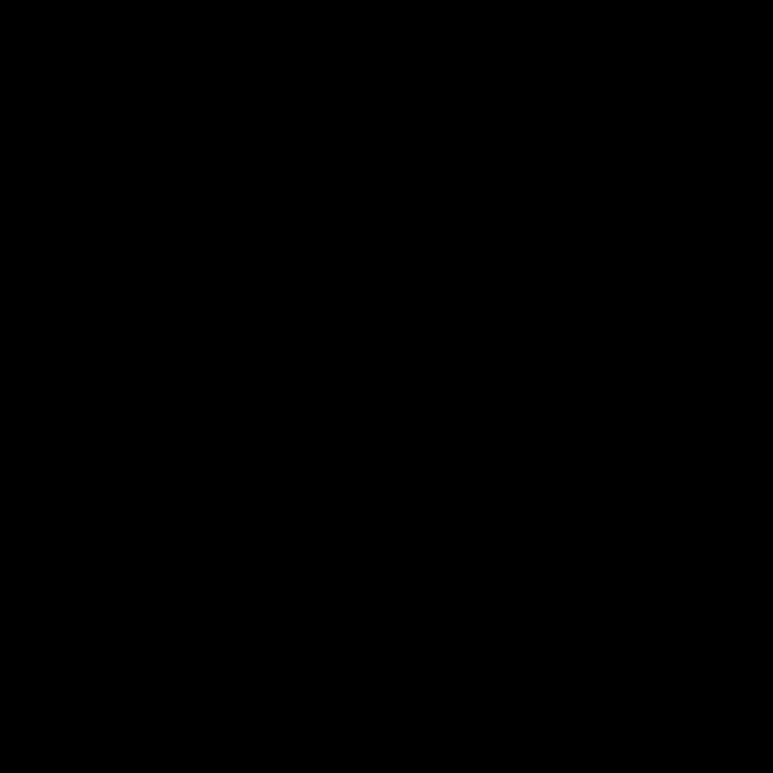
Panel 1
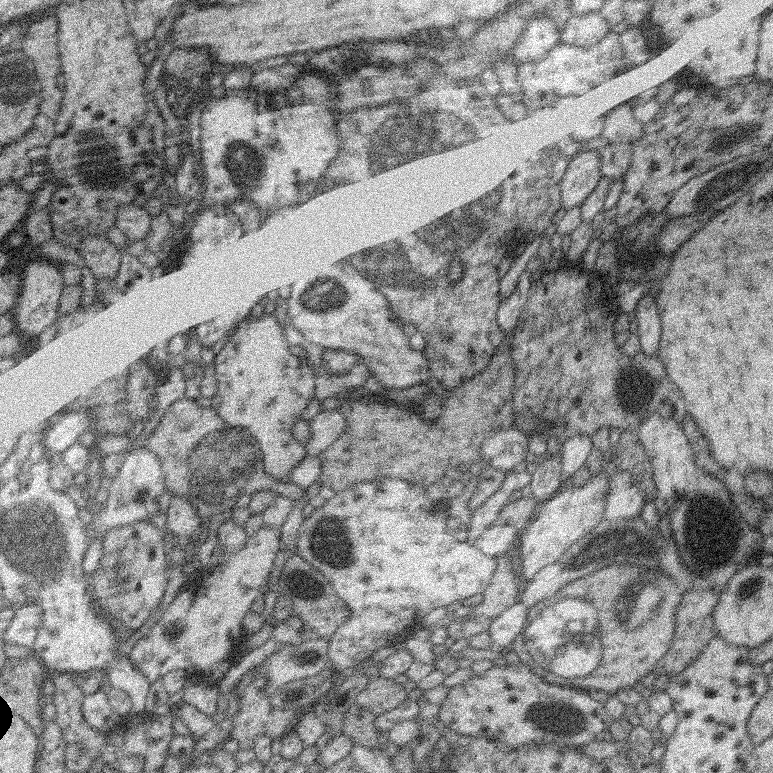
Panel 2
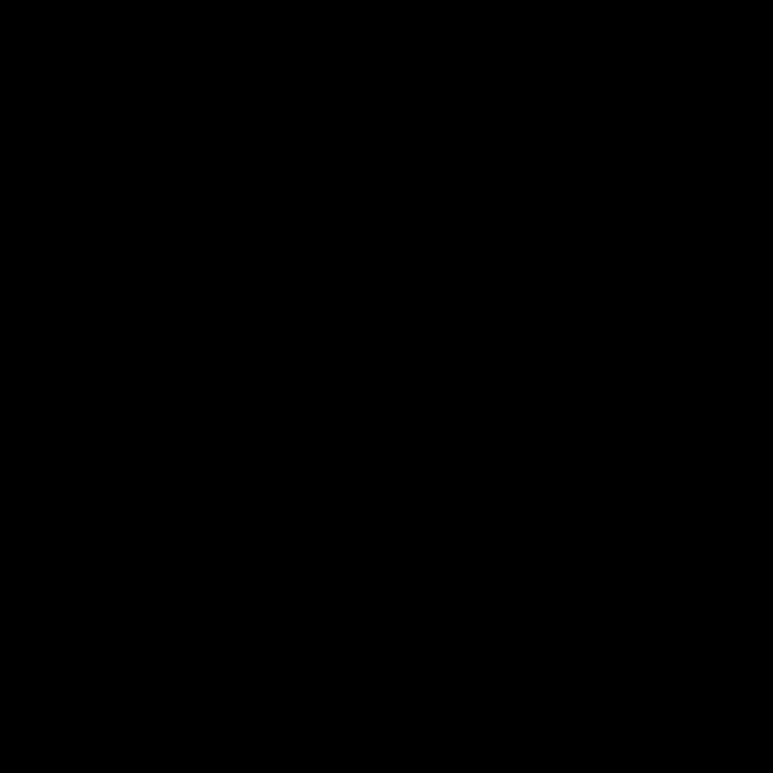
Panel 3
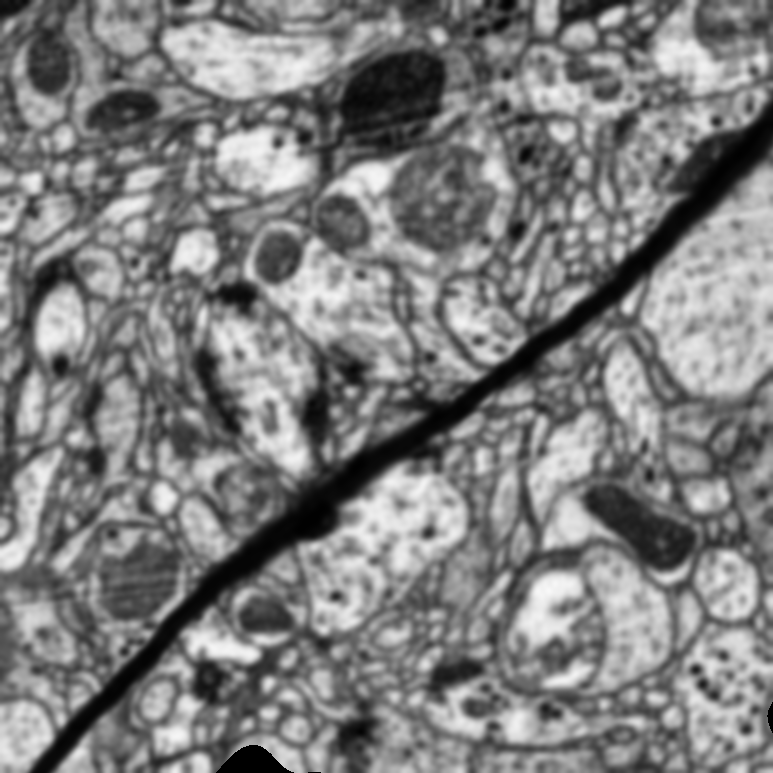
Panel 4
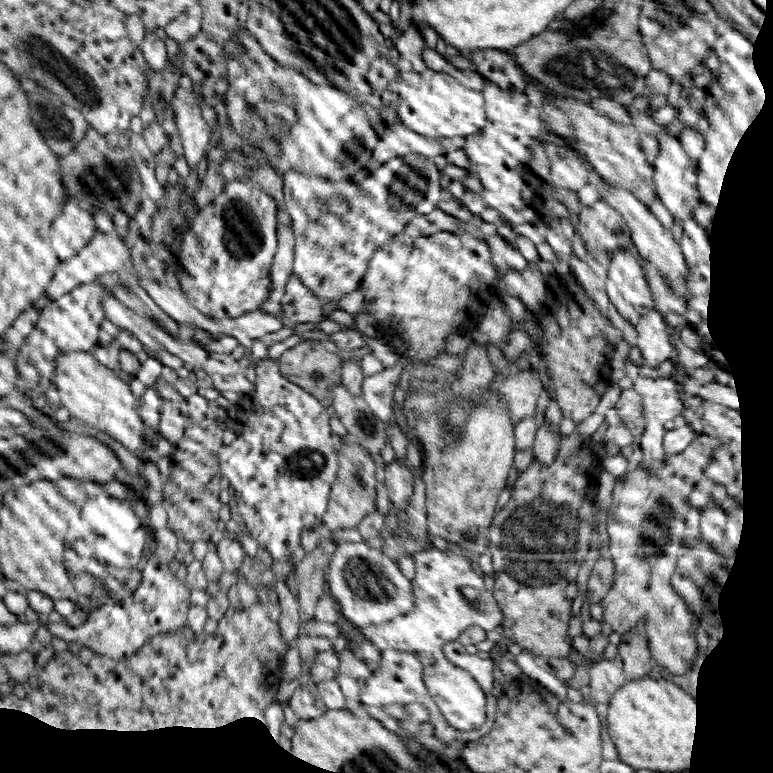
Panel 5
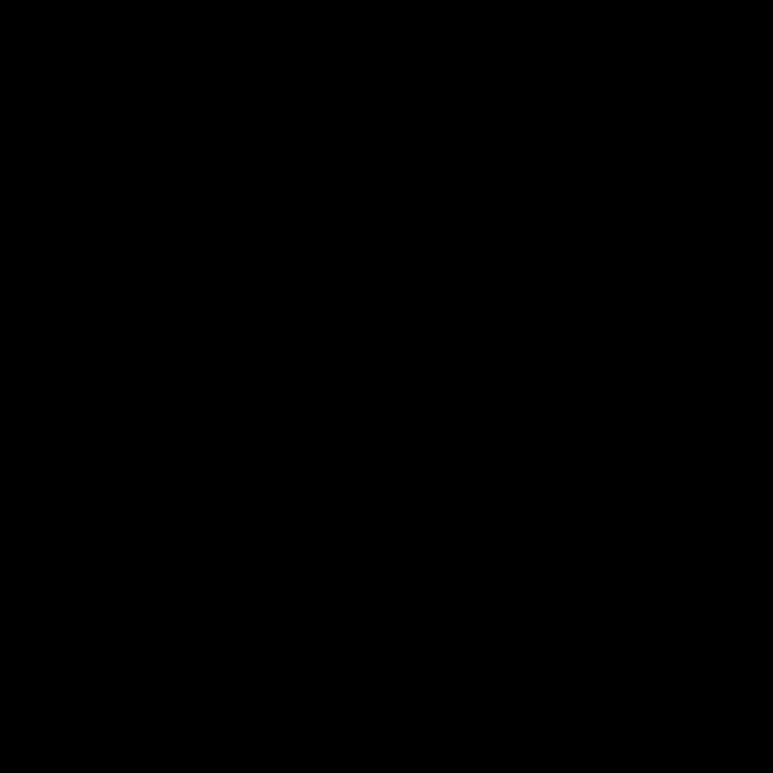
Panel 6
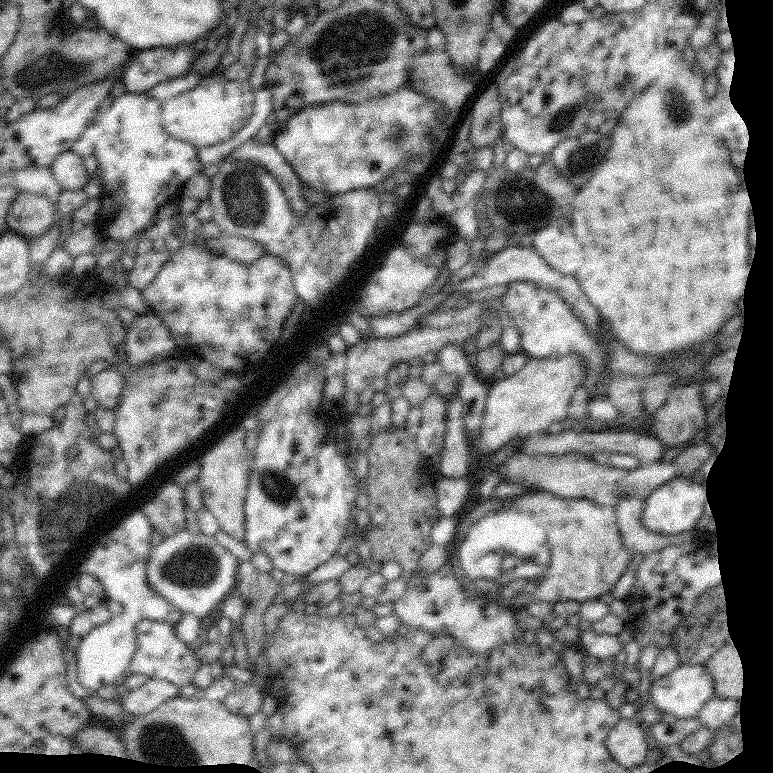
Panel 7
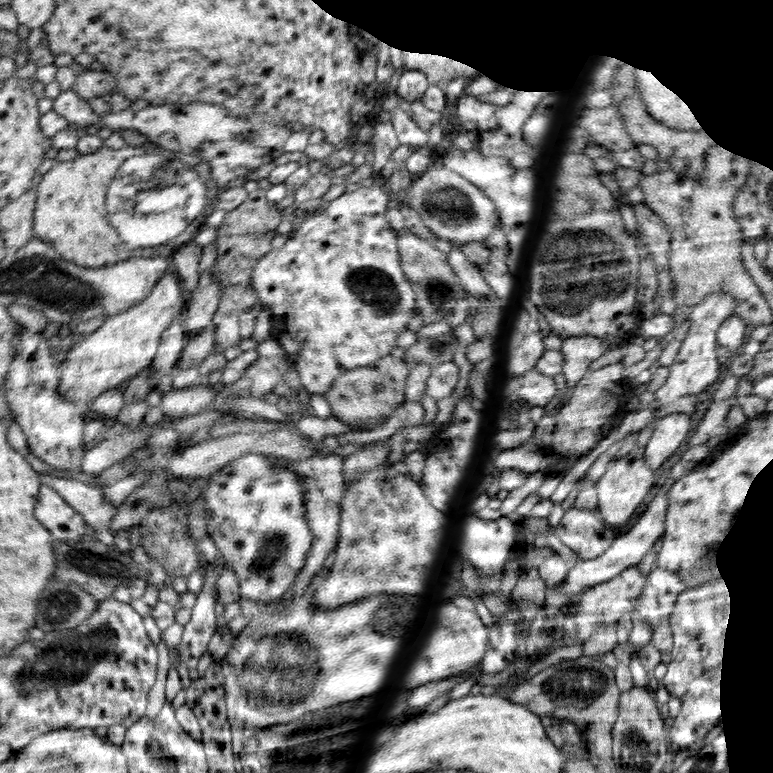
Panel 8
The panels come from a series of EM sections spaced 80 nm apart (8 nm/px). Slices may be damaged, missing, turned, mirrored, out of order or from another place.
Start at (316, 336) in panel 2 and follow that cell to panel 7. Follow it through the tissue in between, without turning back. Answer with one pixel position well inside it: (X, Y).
(326, 262)

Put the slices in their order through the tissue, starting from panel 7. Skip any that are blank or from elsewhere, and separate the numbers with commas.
7, 5, 8, 4, 2

